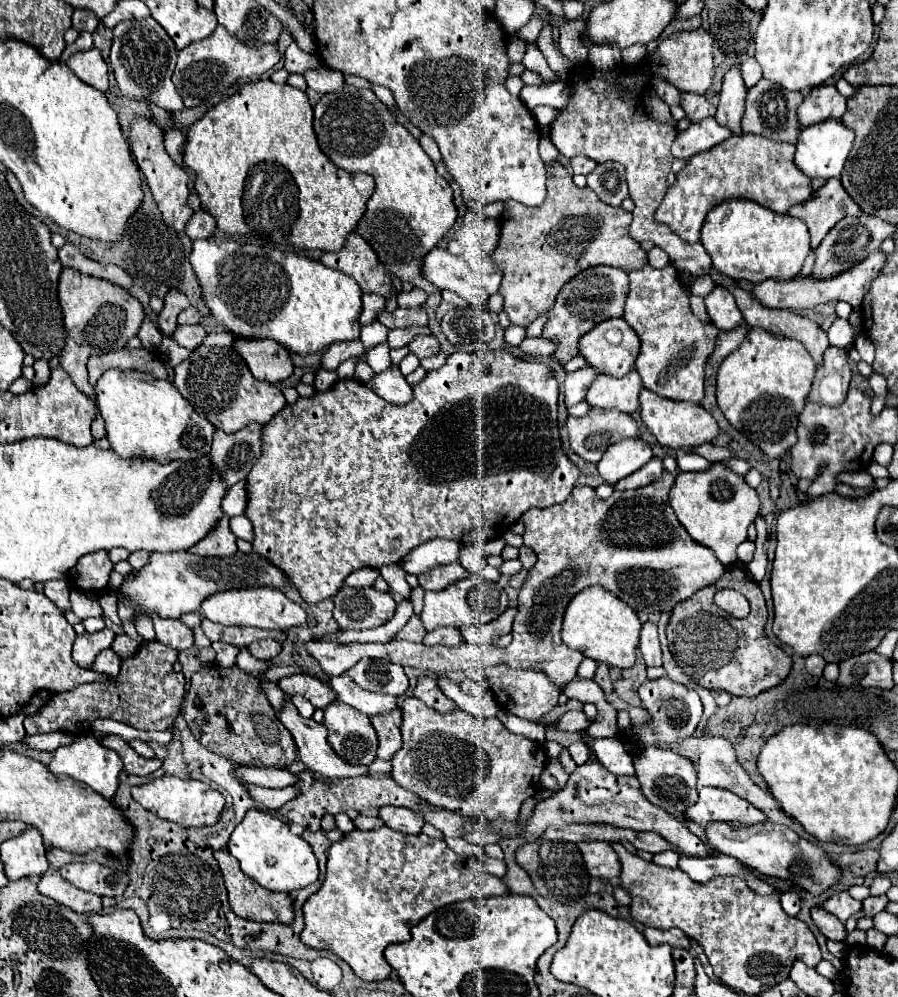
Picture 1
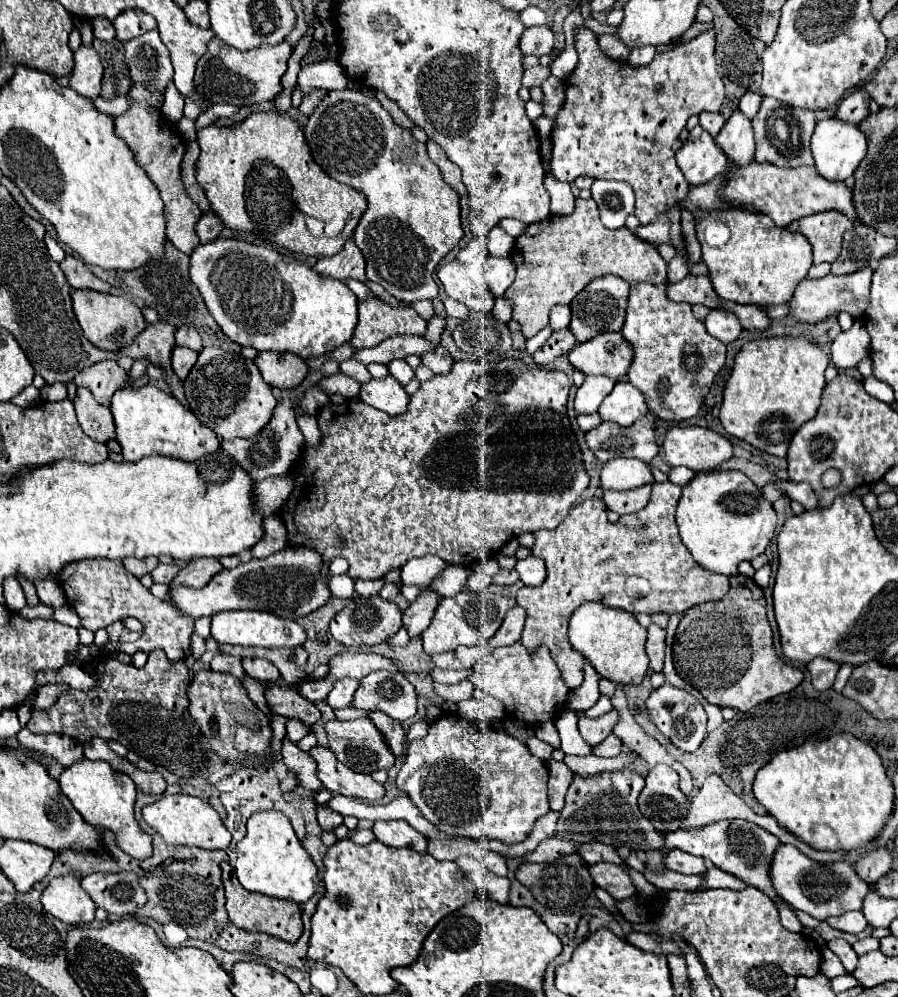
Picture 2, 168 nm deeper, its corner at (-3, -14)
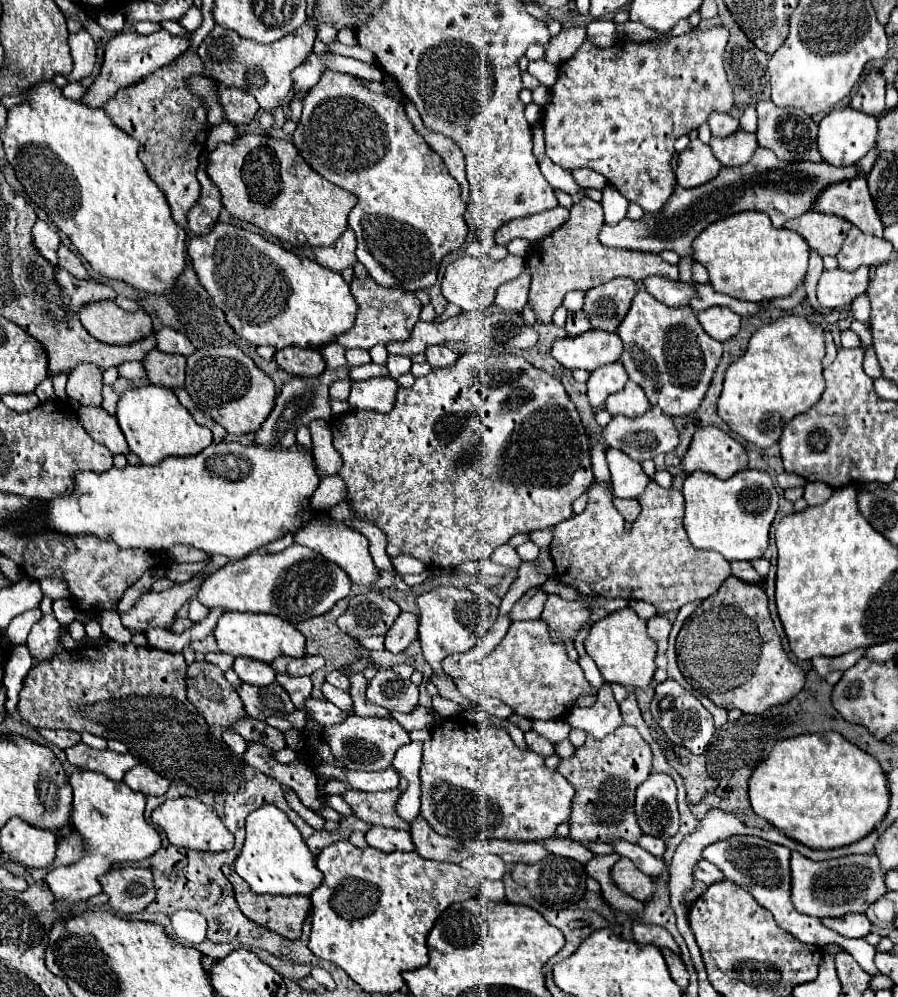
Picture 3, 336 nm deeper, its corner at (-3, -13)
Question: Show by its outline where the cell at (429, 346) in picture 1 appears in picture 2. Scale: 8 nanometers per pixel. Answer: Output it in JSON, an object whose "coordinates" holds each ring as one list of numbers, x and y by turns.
{"coordinates":[[439,344,433,352,427,352,423,358,423,364,427,366,427,368,431,368,435,374,447,374,449,370,451,370,451,366,453,366,453,358,451,358,451,354]]}

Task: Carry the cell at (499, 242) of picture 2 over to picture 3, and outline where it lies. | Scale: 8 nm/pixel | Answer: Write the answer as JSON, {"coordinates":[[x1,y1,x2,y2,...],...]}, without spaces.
{"coordinates":[[555,207,551,211,543,211,533,217,509,221,495,233,495,243,507,245,513,237,541,241,543,237,547,237,547,233,553,233,555,229,559,229,559,225,563,225,563,221,567,221,567,217,569,217,569,209]]}

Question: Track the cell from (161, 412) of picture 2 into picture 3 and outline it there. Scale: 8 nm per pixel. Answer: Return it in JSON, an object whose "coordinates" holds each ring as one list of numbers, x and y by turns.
{"coordinates":[[145,385,125,391,117,403,117,421,127,439,131,453,135,453,143,465,157,465,169,455,197,455,211,445,211,431,193,421,187,409,183,409,175,393,167,387]]}

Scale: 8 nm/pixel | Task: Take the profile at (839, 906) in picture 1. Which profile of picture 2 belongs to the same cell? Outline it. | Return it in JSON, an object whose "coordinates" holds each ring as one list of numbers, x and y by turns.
{"coordinates":[[847,912,835,918,827,918,827,924,831,928,837,928,841,932,849,932,849,934,859,934,861,930,865,930,867,920,863,916,863,912]]}

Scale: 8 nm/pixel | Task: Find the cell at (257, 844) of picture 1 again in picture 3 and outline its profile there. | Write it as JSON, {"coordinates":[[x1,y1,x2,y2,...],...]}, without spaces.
{"coordinates":[[263,805,247,817,245,845,233,865,237,875,249,883,255,893,305,895,309,897,321,885,321,871,307,849,301,833,289,817,275,805]]}

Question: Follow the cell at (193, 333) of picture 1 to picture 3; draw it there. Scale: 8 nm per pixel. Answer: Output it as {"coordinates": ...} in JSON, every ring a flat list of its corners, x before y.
{"coordinates":[[153,349,147,355,147,361,143,361,149,381,163,387,183,387,185,363,187,363,187,357,163,353,159,349]]}

